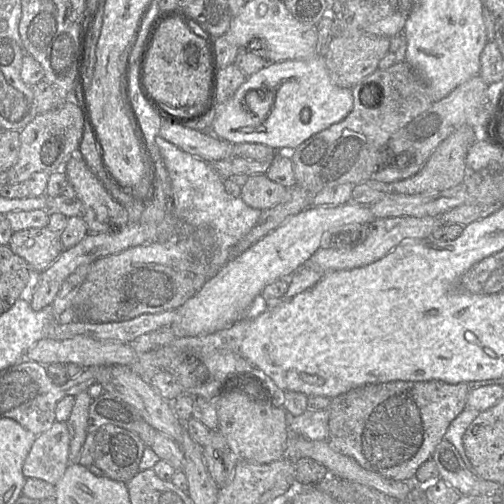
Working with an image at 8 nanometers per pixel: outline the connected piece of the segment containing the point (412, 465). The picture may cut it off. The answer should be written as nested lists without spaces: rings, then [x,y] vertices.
[[[390,381],[388,383],[367,384],[343,393],[333,399],[329,405],[328,442],[337,452],[354,458],[364,469],[397,481],[414,481],[419,466],[431,459],[436,446],[443,439],[449,424],[465,409],[467,397],[471,391],[467,383],[449,384],[443,381]]]

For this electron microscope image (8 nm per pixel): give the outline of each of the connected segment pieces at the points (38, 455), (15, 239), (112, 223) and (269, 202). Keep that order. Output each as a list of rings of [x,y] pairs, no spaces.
[[[55,421],[52,427],[37,436],[23,465],[23,475],[26,479],[36,478],[56,485],[70,465],[70,435],[66,422]]]
[[[48,227],[13,232],[9,247],[28,263],[34,274],[46,270],[64,250],[60,235]]]
[[[80,151],[73,154],[62,170],[73,184],[77,198],[83,203],[83,219],[89,233],[114,234],[130,223],[125,207],[109,197]]]
[[[266,174],[249,176],[241,187],[242,200],[250,207],[265,210],[288,198],[289,188],[269,179]]]

